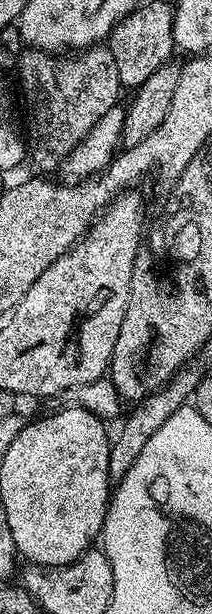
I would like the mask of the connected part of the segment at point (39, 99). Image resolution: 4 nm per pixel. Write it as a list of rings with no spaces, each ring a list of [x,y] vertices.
[[[107,45],[90,46],[83,52],[72,52],[61,56],[46,50],[25,49],[20,56],[18,75],[20,74],[20,94],[24,97],[24,106],[28,109],[28,130],[26,126],[26,154],[37,166],[37,171],[52,172],[61,165],[78,143],[121,101],[122,87],[118,80],[118,64]]]

